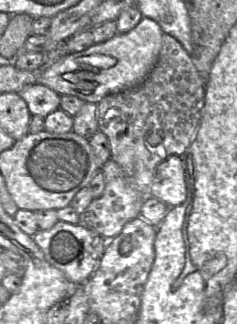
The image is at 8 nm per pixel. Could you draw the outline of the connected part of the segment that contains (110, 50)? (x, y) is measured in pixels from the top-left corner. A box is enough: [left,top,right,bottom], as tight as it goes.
[37,17,163,104]

